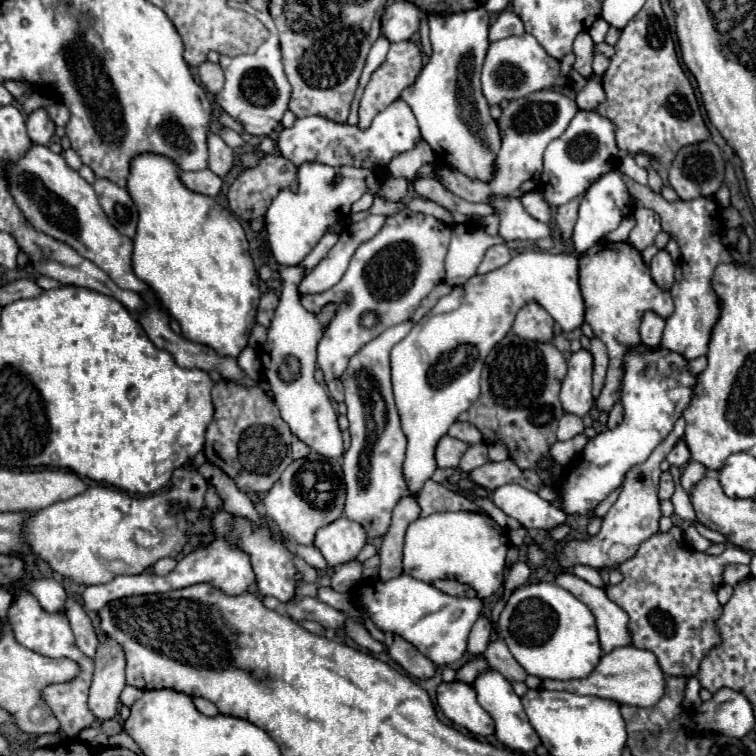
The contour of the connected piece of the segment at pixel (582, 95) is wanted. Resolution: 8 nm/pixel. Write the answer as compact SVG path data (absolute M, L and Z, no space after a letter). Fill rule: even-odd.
M588 78L586 86L580 92L576 92L576 104L582 110L596 110L600 102L604 102L604 90L594 78Z

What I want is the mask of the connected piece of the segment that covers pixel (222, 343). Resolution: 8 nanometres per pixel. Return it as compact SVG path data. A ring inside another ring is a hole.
M144 152L144 154L138 154L130 160L130 174L128 174L128 192L138 208L138 232L134 236L134 256L132 256L132 266L134 266L134 274L146 282L160 298L162 306L168 310L168 314L172 318L176 318L180 322L180 328L182 328L182 334L192 340L192 342L198 342L198 344L208 344L210 348L216 348L216 352L220 352L220 356L232 356L236 358L246 346L248 346L248 334L250 334L250 324L254 322L254 302L256 302L256 296L260 296L260 290L256 286L256 270L254 270L254 262L250 258L250 252L248 252L248 240L246 240L246 234L244 234L244 228L240 226L240 222L236 220L236 216L222 208L214 198L210 196L204 196L204 194L196 194L192 190L188 190L182 180L180 180L180 170L178 166L174 164L172 158L168 156L160 156L160 154L152 154L152 152Z

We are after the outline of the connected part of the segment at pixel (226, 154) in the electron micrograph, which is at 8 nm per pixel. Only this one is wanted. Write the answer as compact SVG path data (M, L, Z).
M218 134L208 136L208 148L210 148L208 168L218 176L226 176L234 164L232 148Z

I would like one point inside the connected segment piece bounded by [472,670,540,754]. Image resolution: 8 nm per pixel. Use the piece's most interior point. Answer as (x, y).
(495, 694)

